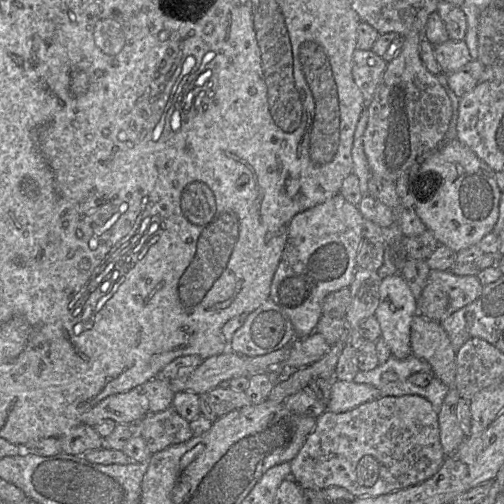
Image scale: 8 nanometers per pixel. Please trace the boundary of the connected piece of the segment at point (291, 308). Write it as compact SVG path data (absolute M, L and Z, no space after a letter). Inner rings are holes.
M340 193L293 216L285 247L272 278L269 297L289 316L296 338L304 338L315 331L322 316L322 302L329 293L349 287L352 283L357 269L357 252L363 240L363 223L364 218L358 206L348 202Z

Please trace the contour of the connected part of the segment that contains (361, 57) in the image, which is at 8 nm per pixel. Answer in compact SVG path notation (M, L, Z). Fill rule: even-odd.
M355 49L352 75L356 85L362 92L366 106L372 100L387 64L383 57L373 53L372 50Z

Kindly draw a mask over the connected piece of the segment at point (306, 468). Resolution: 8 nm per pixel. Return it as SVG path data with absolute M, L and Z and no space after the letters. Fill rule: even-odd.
M420 395L381 396L342 413L324 411L298 454L290 461L291 478L300 486L345 488L354 497L379 496L419 484L432 477L445 460L438 412Z

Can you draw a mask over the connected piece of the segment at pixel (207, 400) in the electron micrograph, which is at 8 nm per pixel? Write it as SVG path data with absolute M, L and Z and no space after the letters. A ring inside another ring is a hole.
M219 386L199 395L200 414L212 423L218 418L252 404L245 391L237 392Z

